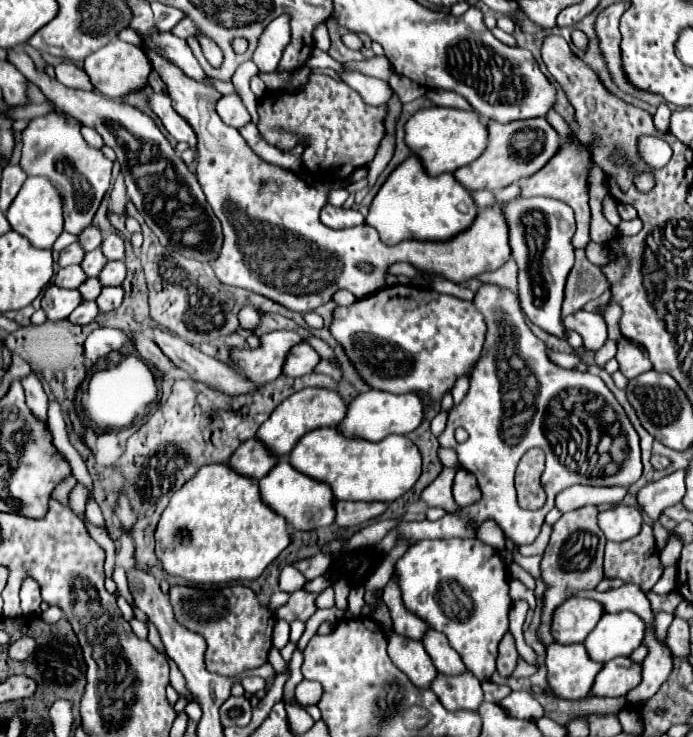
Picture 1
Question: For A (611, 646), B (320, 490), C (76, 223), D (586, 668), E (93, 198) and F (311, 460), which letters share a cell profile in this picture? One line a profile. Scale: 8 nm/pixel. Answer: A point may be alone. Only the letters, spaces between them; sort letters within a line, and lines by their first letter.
A
B
C E
D
F

